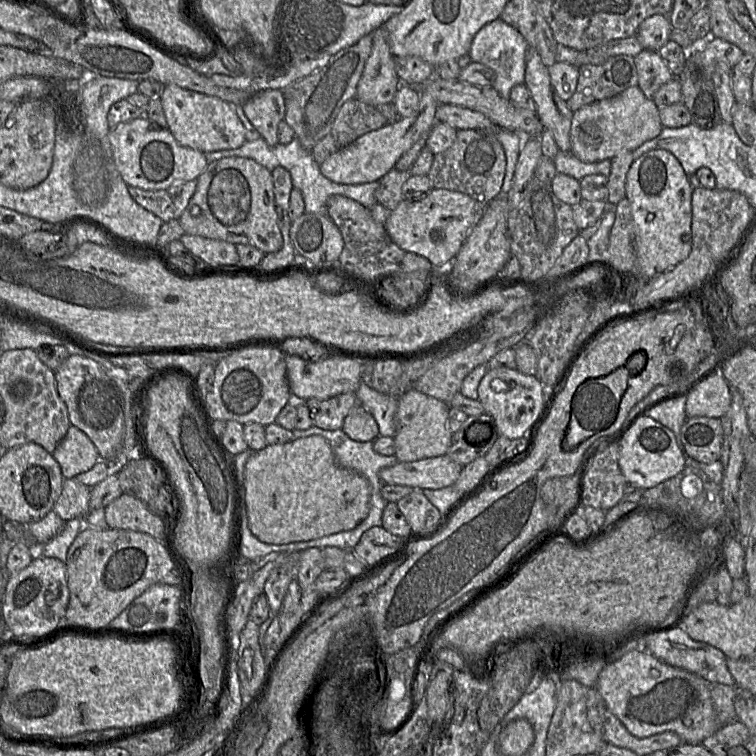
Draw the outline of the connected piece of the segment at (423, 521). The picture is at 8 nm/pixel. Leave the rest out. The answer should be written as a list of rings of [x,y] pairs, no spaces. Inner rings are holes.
[[[414,488],[407,496],[397,502],[412,531],[431,530],[440,518],[440,511],[427,499],[423,490]]]

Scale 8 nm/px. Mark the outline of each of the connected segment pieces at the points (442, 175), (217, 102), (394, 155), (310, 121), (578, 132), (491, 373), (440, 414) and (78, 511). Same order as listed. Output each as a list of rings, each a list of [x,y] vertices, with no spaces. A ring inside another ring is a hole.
[[[457,130],[453,145],[434,156],[427,176],[432,188],[461,192],[473,198],[476,224],[482,218],[489,203],[501,194],[505,170],[505,152],[493,132]]]
[[[175,84],[165,85],[160,100],[167,121],[167,128],[182,146],[203,153],[236,149],[246,141],[246,130],[235,113],[235,106],[218,97],[183,89]]]
[[[420,92],[420,101],[414,113],[395,123],[368,132],[348,146],[329,155],[320,165],[321,173],[339,184],[361,184],[378,181],[395,167],[396,162],[423,134],[429,133],[436,122],[439,103],[427,92]]]
[[[372,34],[365,35],[352,46],[344,48],[333,55],[324,67],[281,90],[285,102],[284,121],[293,129],[295,137],[299,140],[303,148],[311,151],[329,133],[342,105],[349,99],[356,98],[357,85],[371,51]]]
[[[633,86],[612,98],[593,102],[573,112],[571,153],[585,163],[611,160],[621,152],[635,150],[657,137],[662,129],[659,108],[653,99],[647,98],[638,86]]]
[[[489,369],[480,381],[478,400],[485,412],[494,418],[500,436],[510,439],[526,437],[543,404],[543,384],[536,376],[525,375],[517,369]]]
[[[410,389],[397,399],[395,414],[395,456],[399,462],[414,462],[426,458],[446,455],[452,441],[449,428],[449,406],[431,396]]]
[[[75,478],[64,480],[62,491],[54,504],[54,511],[66,522],[74,518],[84,518],[89,509],[91,488]]]

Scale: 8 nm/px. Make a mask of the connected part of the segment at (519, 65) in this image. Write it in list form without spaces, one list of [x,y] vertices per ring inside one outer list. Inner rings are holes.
[[[500,17],[481,28],[475,35],[469,56],[471,62],[481,63],[495,72],[492,87],[505,99],[509,99],[511,89],[525,83],[526,52],[529,44],[523,35]]]

